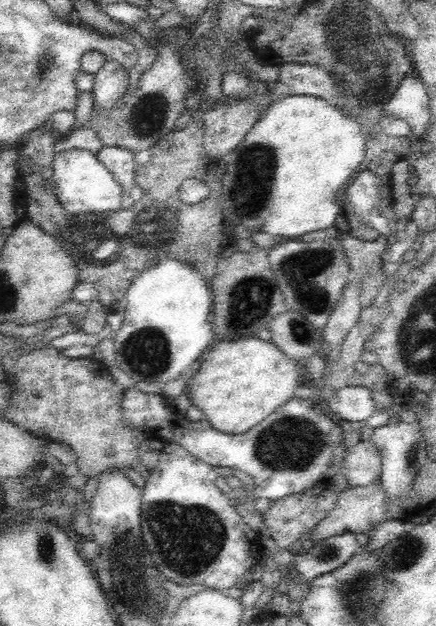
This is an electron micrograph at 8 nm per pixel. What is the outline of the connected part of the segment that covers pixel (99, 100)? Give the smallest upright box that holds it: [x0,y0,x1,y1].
[91,56,129,110]

